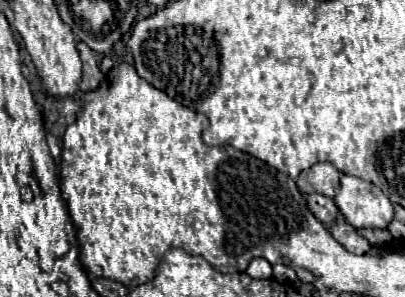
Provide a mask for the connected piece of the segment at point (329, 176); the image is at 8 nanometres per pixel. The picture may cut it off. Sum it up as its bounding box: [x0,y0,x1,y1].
[309,162,341,198]

